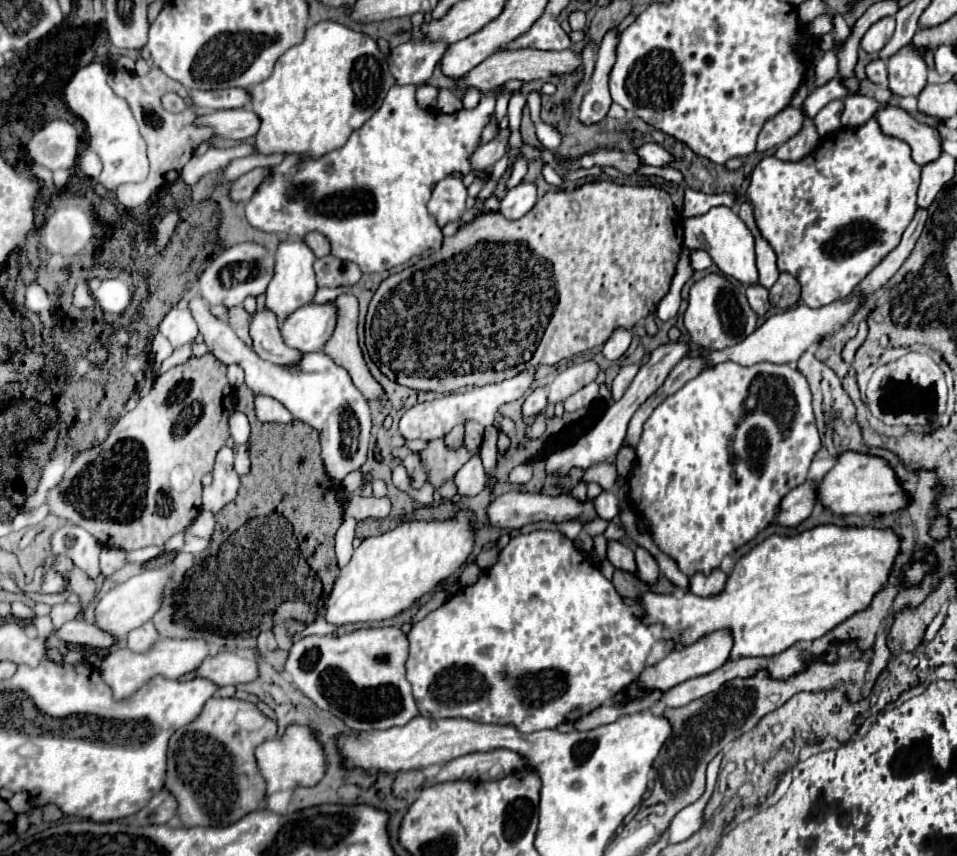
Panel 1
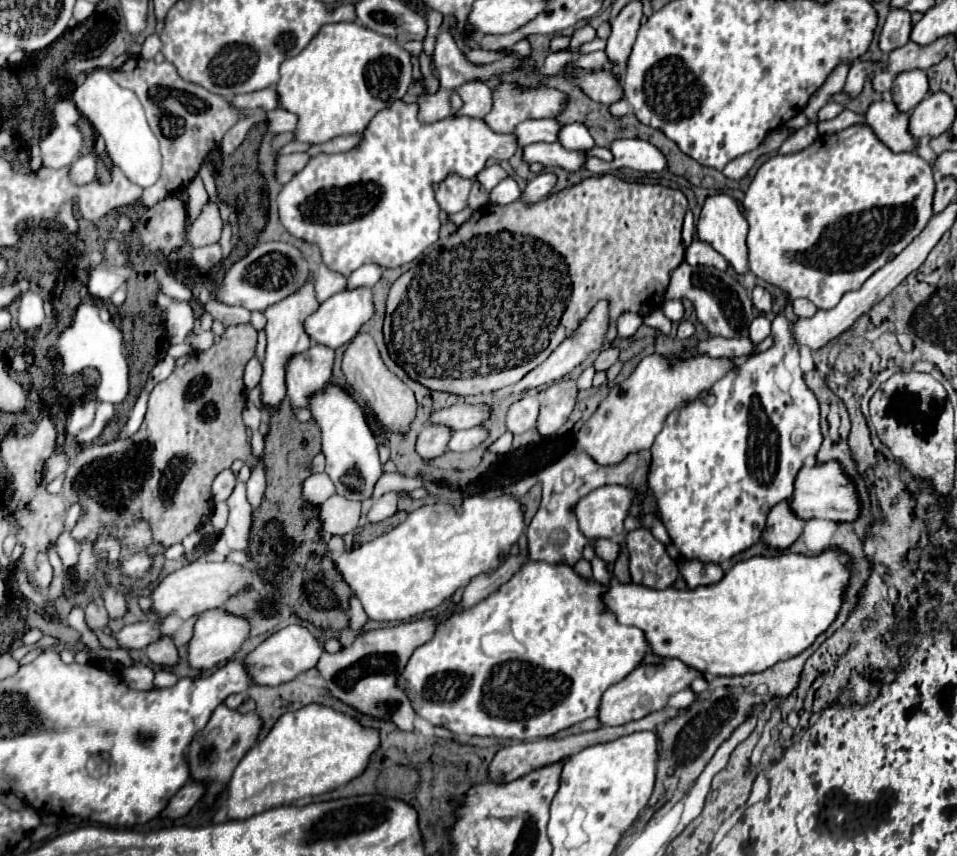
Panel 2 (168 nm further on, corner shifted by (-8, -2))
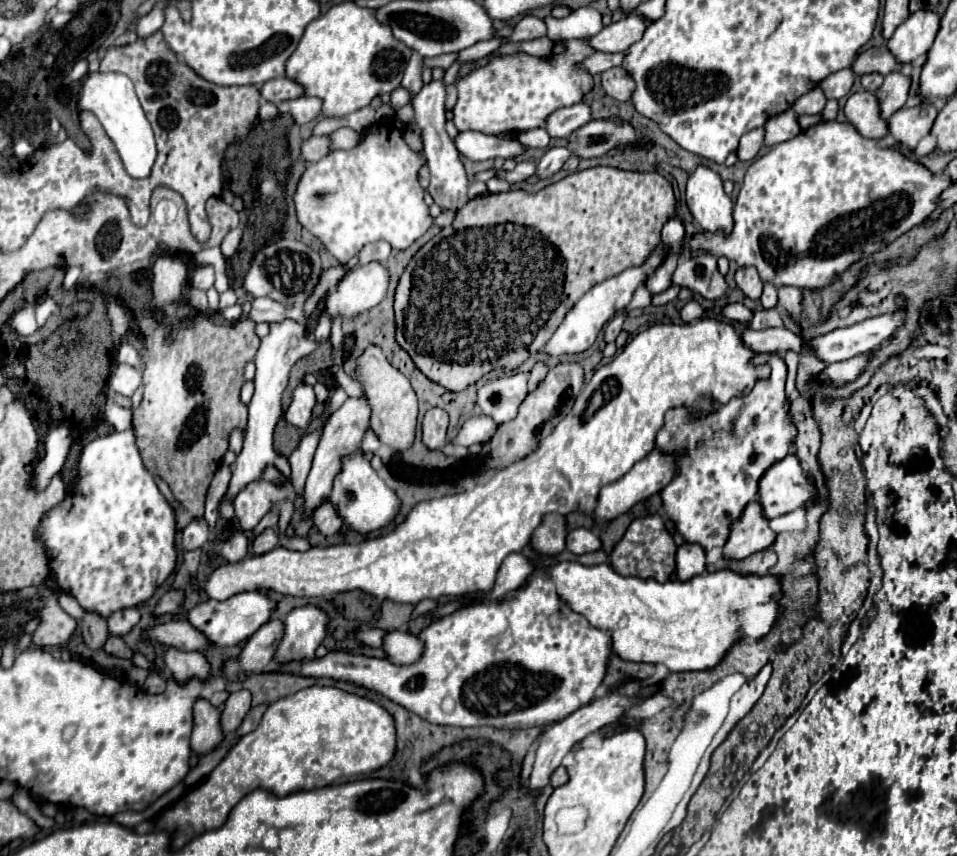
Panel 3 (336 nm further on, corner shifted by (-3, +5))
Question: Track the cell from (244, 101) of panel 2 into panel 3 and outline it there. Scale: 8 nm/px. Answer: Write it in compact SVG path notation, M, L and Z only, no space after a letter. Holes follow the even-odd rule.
M276 77L272 81L266 81L262 87L260 87L260 93L266 101L272 101L272 103L282 103L282 101L288 101L288 99L296 99L296 97L302 97L304 95L304 87L288 77Z

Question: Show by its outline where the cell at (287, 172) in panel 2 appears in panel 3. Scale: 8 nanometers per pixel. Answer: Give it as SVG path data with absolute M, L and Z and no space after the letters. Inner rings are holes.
M314 135L314 137L310 137L308 141L304 141L304 145L302 145L302 157L306 159L306 161L318 161L320 157L326 157L332 149L330 149L330 145L332 145L332 141L330 141L330 137L328 135Z

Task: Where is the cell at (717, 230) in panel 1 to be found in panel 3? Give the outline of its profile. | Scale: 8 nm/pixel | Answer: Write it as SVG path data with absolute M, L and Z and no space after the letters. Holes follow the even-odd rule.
M698 165L686 181L686 205L704 231L732 231L732 199L724 193L722 179L710 167Z

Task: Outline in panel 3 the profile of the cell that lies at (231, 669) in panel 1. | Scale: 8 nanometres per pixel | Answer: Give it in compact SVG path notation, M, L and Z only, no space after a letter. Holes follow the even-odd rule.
M316 605L296 607L284 619L286 631L278 645L274 663L282 665L294 659L314 659L314 651L328 635L328 621L324 609Z

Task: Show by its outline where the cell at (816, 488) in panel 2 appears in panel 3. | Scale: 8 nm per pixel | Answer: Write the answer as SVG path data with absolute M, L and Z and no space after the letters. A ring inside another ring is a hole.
M794 453L776 461L776 465L768 467L768 473L760 477L758 499L766 519L806 507L814 497L812 479L802 475L802 467Z

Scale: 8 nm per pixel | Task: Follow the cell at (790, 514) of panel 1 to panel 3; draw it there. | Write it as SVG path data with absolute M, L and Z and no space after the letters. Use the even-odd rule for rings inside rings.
M750 501L744 513L732 521L728 541L722 547L726 559L744 559L756 551L764 551L774 543L774 533L768 527L768 519L762 515L758 501Z

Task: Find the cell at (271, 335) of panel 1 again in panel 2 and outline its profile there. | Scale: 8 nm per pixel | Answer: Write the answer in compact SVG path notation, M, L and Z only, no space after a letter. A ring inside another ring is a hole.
M311 344L309 350L293 354L285 364L287 396L293 406L307 406L307 398L321 390L331 378L335 352L327 346Z

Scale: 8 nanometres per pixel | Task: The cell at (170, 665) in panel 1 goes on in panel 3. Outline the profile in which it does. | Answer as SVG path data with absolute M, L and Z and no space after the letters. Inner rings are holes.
M244 591L244 593L236 593L224 601L206 601L206 603L198 603L190 613L188 613L188 621L202 631L214 645L218 647L232 647L238 645L246 639L250 639L274 613L278 601L274 601L270 595L266 595L264 591Z

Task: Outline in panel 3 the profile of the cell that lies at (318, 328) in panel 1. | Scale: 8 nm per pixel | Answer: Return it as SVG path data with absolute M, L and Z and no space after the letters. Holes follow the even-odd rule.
M372 261L350 271L338 285L338 291L326 295L326 309L330 317L354 317L376 307L388 291L390 271L384 263Z

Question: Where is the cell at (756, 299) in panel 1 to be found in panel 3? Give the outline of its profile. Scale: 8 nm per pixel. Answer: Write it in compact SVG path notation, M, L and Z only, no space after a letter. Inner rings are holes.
M738 267L736 275L734 275L734 281L738 285L738 289L744 291L744 295L748 295L750 299L758 299L762 295L762 279L760 275L756 273L756 269L752 267Z

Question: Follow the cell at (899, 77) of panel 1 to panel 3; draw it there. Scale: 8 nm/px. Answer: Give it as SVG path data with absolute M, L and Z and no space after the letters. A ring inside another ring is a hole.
M900 71L888 73L884 77L882 87L876 91L880 103L880 117L890 119L906 103L908 89L910 89L910 77L902 75Z

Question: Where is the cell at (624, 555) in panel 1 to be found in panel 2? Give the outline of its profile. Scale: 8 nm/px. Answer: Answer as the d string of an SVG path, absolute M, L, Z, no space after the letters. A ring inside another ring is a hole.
M607 538L595 540L593 546L595 546L597 556L603 558L605 562L615 562L617 556L619 556L619 552L621 552L621 546L617 542L613 542L613 540L607 540Z

